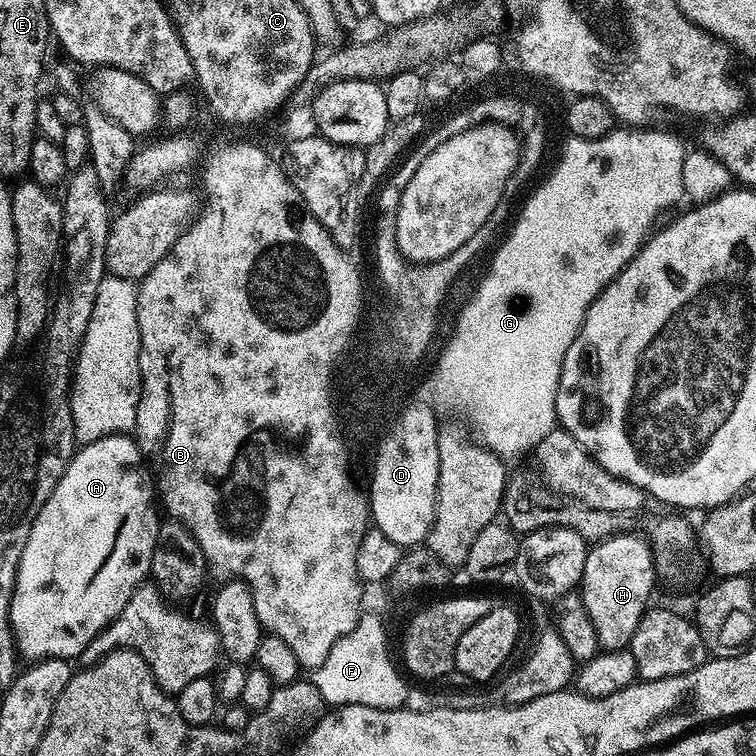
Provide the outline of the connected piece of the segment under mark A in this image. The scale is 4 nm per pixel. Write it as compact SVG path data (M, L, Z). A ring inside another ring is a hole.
M131 435L107 436L93 444L83 445L73 455L72 460L62 474L62 478L54 486L50 498L46 498L38 518L32 523L30 538L26 538L26 546L22 550L22 558L18 562L16 589L12 592L11 619L13 631L16 633L17 647L20 649L21 655L23 657L24 655L29 656L27 658L29 661L35 662L49 658L71 661L73 658L79 658L86 650L88 643L107 624L114 622L114 618L118 618L118 614L122 614L130 594L134 594L134 590L138 585L145 583L149 579L152 571L152 555L156 545L156 535L160 529L161 517L159 515L156 516L156 508L158 512L158 493L154 487L154 477L151 471L145 467L145 464L146 457Z

